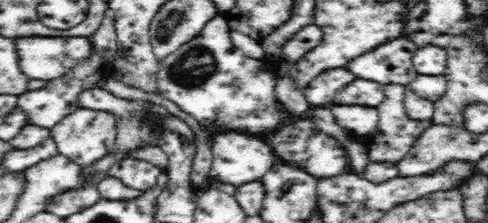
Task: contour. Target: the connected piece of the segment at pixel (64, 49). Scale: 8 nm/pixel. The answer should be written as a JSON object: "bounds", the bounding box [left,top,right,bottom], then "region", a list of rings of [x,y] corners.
{"bounds":[16,36,92,80],"region":[[[67,36],[50,38],[16,38],[20,68],[34,80],[60,78],[86,59],[92,52],[90,38]]]}

